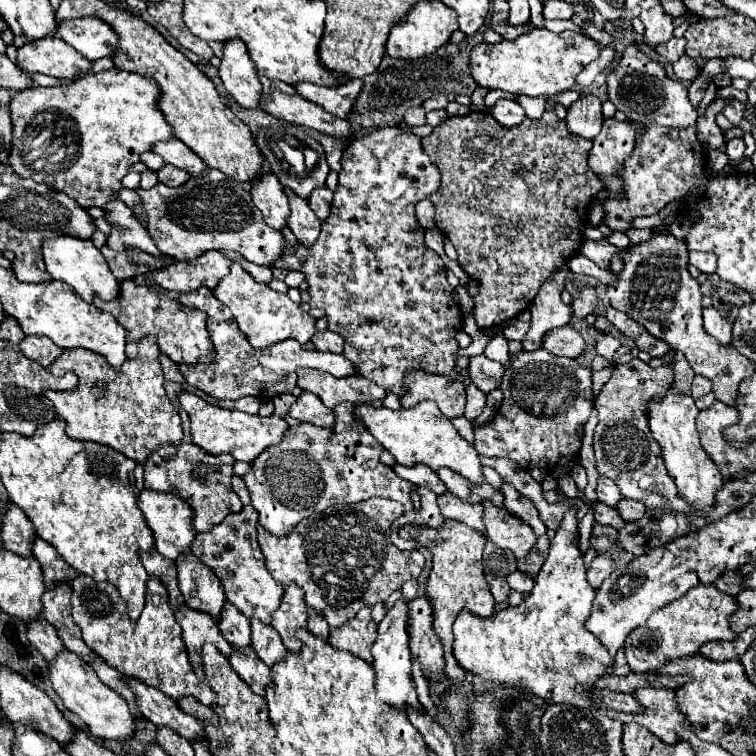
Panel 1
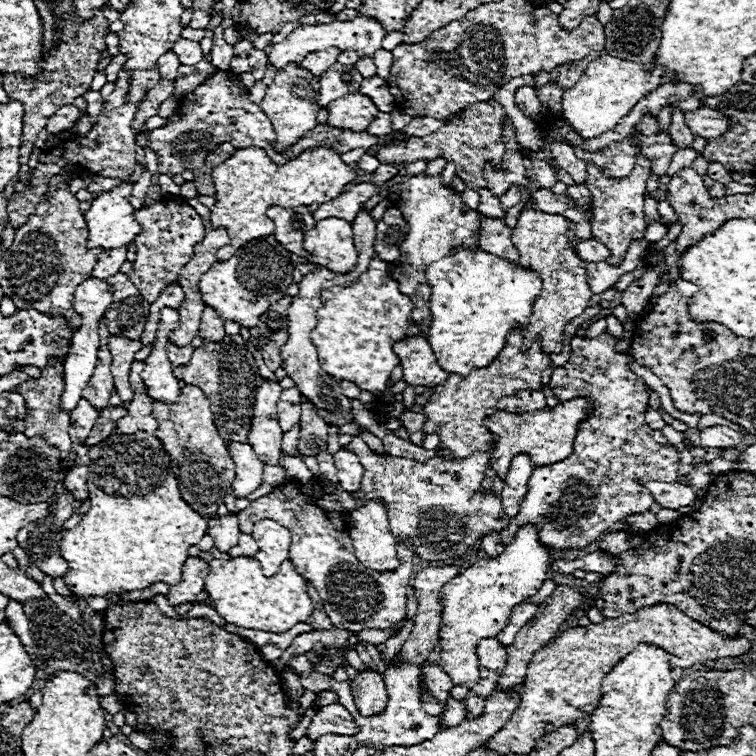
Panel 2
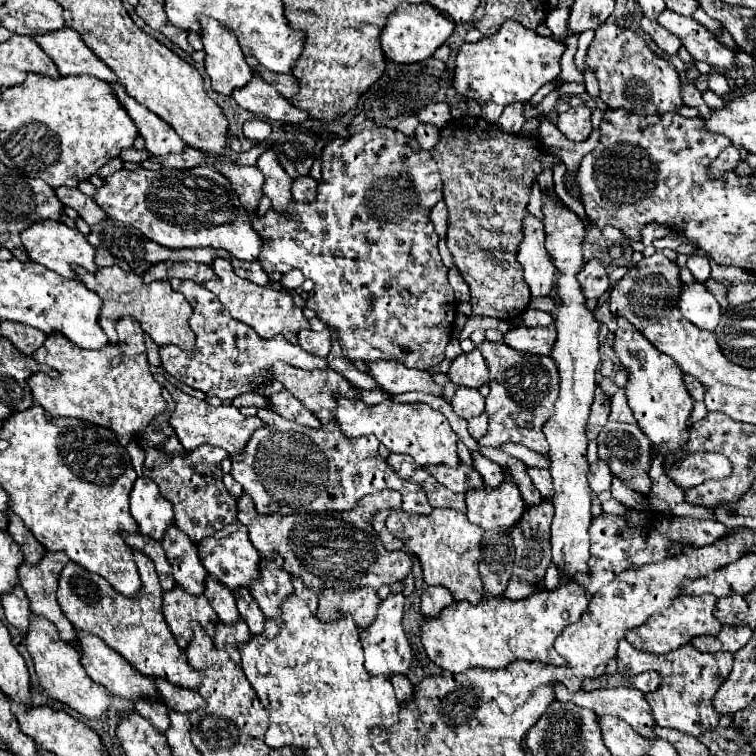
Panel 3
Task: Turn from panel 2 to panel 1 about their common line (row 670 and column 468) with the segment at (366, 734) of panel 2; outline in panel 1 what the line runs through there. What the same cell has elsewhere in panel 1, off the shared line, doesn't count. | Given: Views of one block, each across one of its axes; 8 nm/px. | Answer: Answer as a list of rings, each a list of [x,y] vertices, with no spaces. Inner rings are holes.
[[[474,384],[466,386],[466,408],[464,408],[464,418],[474,420],[486,406],[486,394],[478,390]]]

